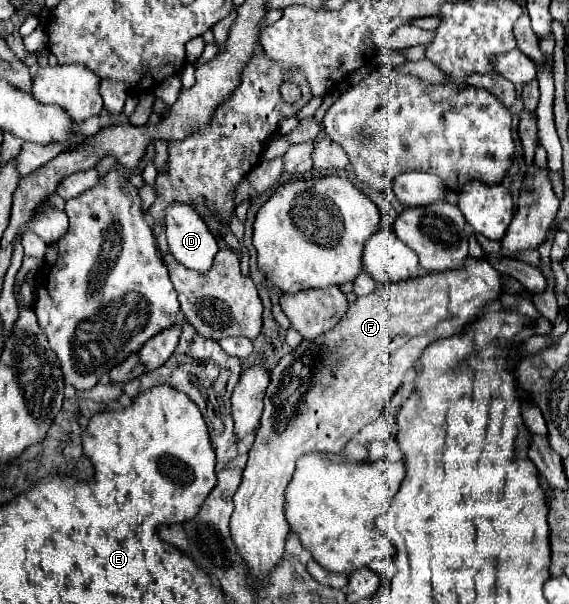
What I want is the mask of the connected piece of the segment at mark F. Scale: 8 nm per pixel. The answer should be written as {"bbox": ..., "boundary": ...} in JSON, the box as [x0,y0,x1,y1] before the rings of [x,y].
{"bbox":[230,258,502,576],"boundary":[[[468,258],[460,270],[426,274],[416,280],[388,284],[376,288],[368,296],[356,298],[330,332],[312,340],[302,340],[298,348],[278,362],[278,366],[270,372],[270,386],[264,396],[264,414],[244,468],[244,478],[234,494],[234,514],[230,520],[232,540],[254,576],[268,574],[284,554],[284,540],[290,532],[284,518],[284,492],[292,480],[296,460],[306,452],[340,454],[354,434],[382,414],[384,404],[402,384],[406,370],[416,366],[424,348],[434,340],[460,332],[472,316],[480,314],[486,304],[498,300],[500,294],[502,278],[488,260]]]}

